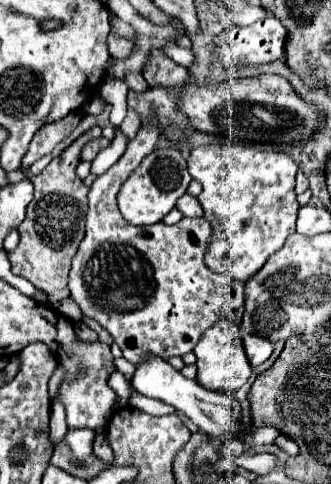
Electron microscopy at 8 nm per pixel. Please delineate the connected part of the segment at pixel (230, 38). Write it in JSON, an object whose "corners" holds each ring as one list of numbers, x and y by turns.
{"corners":[[266,17,248,27,230,27,216,37,216,53,222,61,262,65,284,57,288,31,276,17]]}

